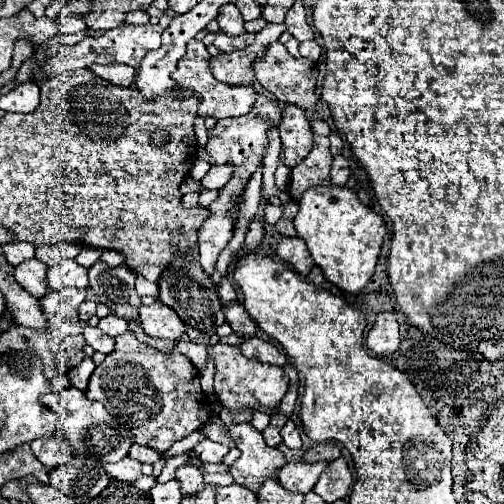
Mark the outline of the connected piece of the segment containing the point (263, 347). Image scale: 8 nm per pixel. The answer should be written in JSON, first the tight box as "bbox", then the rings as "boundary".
{"bbox":[239,338,289,366],"boundary":[[[249,338],[239,348],[241,348],[243,356],[259,360],[259,362],[265,362],[265,364],[273,364],[273,366],[285,366],[285,364],[289,364],[285,354],[281,354],[271,342],[261,340],[261,338]]]}

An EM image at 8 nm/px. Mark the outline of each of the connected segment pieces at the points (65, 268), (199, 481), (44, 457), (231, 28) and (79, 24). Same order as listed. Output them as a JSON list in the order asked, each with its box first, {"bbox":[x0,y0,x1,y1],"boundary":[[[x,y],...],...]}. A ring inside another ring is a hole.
[{"bbox":[47,260,87,290],"boundary":[[[63,260],[57,266],[51,266],[47,270],[47,280],[49,280],[49,290],[61,290],[67,286],[75,288],[87,288],[87,268],[79,266],[75,260]]]},{"bbox":[177,466,205,496],"boundary":[[[181,466],[177,470],[177,480],[181,484],[181,494],[183,496],[189,496],[189,494],[197,494],[205,488],[205,482],[203,482],[203,474],[195,468],[195,466]]]},{"bbox":[31,434,69,472],"boundary":[[[51,434],[49,440],[33,440],[31,450],[47,472],[53,472],[55,468],[63,466],[69,460],[69,448],[61,446],[55,434]]]},{"bbox":[216,3,243,36],"boundary":[[[233,3],[225,4],[220,8],[216,20],[221,28],[221,32],[229,36],[239,36],[243,34],[243,16],[241,12],[233,6]]]},{"bbox":[59,14,85,34],"boundary":[[[77,14],[77,16],[67,16],[67,18],[61,18],[61,20],[59,20],[59,28],[61,28],[61,32],[65,32],[65,34],[83,32],[83,30],[85,30],[83,16],[81,16],[81,14]]]}]

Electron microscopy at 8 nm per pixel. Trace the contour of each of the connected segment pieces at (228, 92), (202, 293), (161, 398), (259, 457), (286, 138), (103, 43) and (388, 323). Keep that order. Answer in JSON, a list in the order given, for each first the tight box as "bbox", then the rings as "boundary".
[{"bbox":[173,38,257,120],"boundary":[[[195,38],[189,40],[187,52],[179,60],[177,70],[173,72],[173,80],[179,86],[185,86],[189,90],[195,90],[195,92],[199,92],[203,96],[203,102],[199,104],[199,116],[203,116],[203,118],[213,116],[215,120],[221,120],[221,118],[229,118],[229,116],[243,116],[253,106],[253,96],[257,96],[255,88],[249,88],[249,86],[229,88],[227,84],[221,84],[219,80],[215,80],[209,74],[209,52],[207,52],[205,44],[201,40],[195,40]]]},{"bbox":[157,250,225,344],"boundary":[[[193,250],[175,252],[175,258],[163,270],[157,286],[159,286],[159,300],[169,308],[173,308],[177,316],[183,320],[183,324],[187,326],[189,340],[197,344],[209,344],[209,338],[225,322],[225,314],[215,286],[211,284],[209,276],[203,272],[199,264],[199,256]]]},{"bbox":[89,330,211,452],"boundary":[[[131,330],[115,338],[115,350],[95,368],[89,380],[89,400],[97,400],[105,410],[131,430],[133,442],[165,452],[173,442],[201,430],[211,420],[211,402],[201,390],[197,368],[177,348],[161,352],[141,344]]]},{"bbox":[225,422,287,492],"boundary":[[[243,422],[225,426],[225,432],[235,440],[237,448],[241,450],[241,456],[231,466],[231,476],[235,484],[257,492],[257,488],[261,488],[267,478],[277,476],[277,472],[281,472],[281,468],[287,464],[281,450],[269,448],[261,432],[255,430],[251,424]]]},{"bbox":[279,104,313,168],"boundary":[[[289,104],[283,110],[283,118],[279,124],[281,134],[281,162],[289,168],[293,168],[297,162],[301,162],[309,152],[313,144],[313,130],[305,116],[305,112],[293,104]]]},{"bbox":[43,24,163,78],"boundary":[[[121,24],[113,30],[107,30],[99,38],[85,36],[75,46],[63,46],[59,50],[59,54],[51,56],[43,64],[43,76],[49,78],[49,76],[61,74],[61,72],[71,72],[71,70],[77,70],[77,68],[89,68],[89,64],[127,64],[127,66],[137,68],[137,64],[141,64],[143,56],[149,50],[155,50],[155,48],[161,46],[161,32],[163,32],[163,28],[159,24],[145,24],[145,26]]]},{"bbox":[365,312,401,356],"boundary":[[[381,312],[377,314],[377,322],[367,334],[365,346],[377,356],[391,356],[397,350],[399,340],[401,340],[401,334],[399,334],[399,322],[395,314]]]}]

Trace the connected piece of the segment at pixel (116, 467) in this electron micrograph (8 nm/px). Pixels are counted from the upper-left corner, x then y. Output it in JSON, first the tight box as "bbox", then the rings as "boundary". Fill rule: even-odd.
{"bbox":[105,458,141,482],"boundary":[[[123,458],[123,460],[115,462],[115,464],[105,464],[105,472],[113,480],[133,482],[135,478],[141,476],[141,462],[131,460],[131,458]]]}

